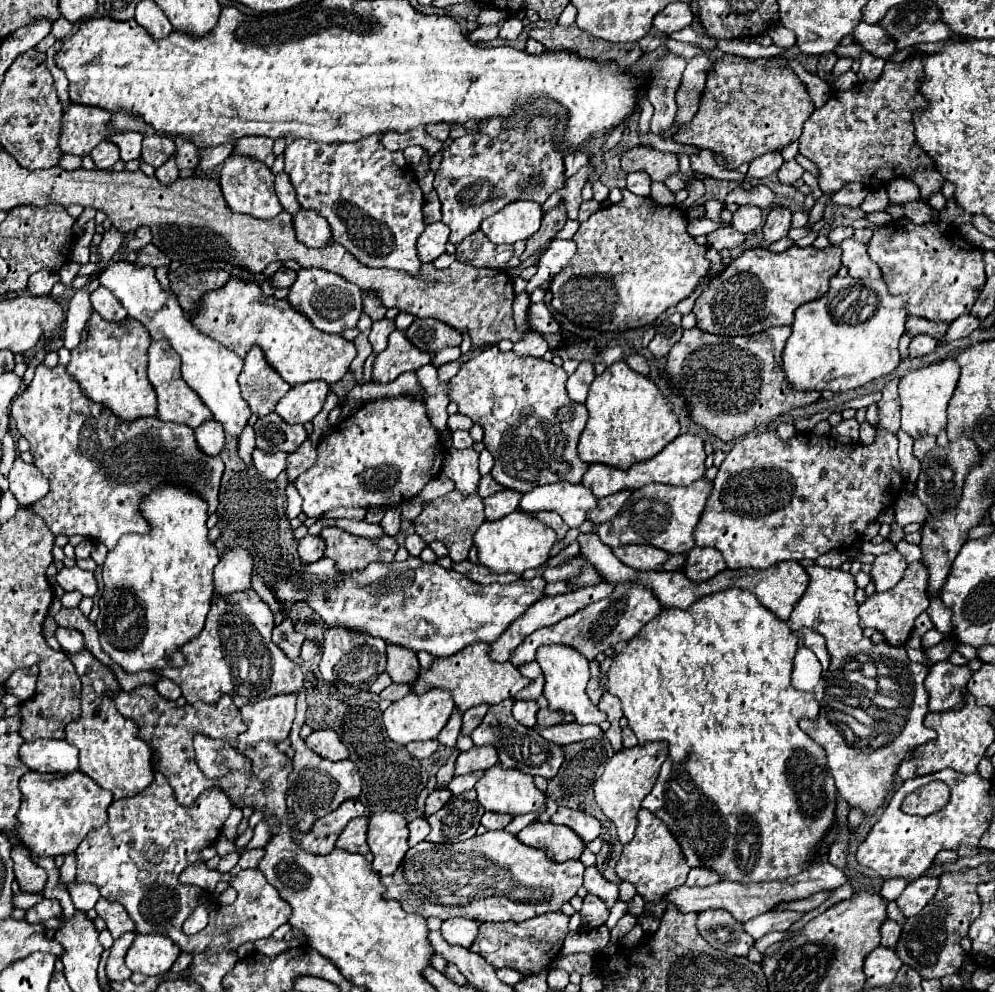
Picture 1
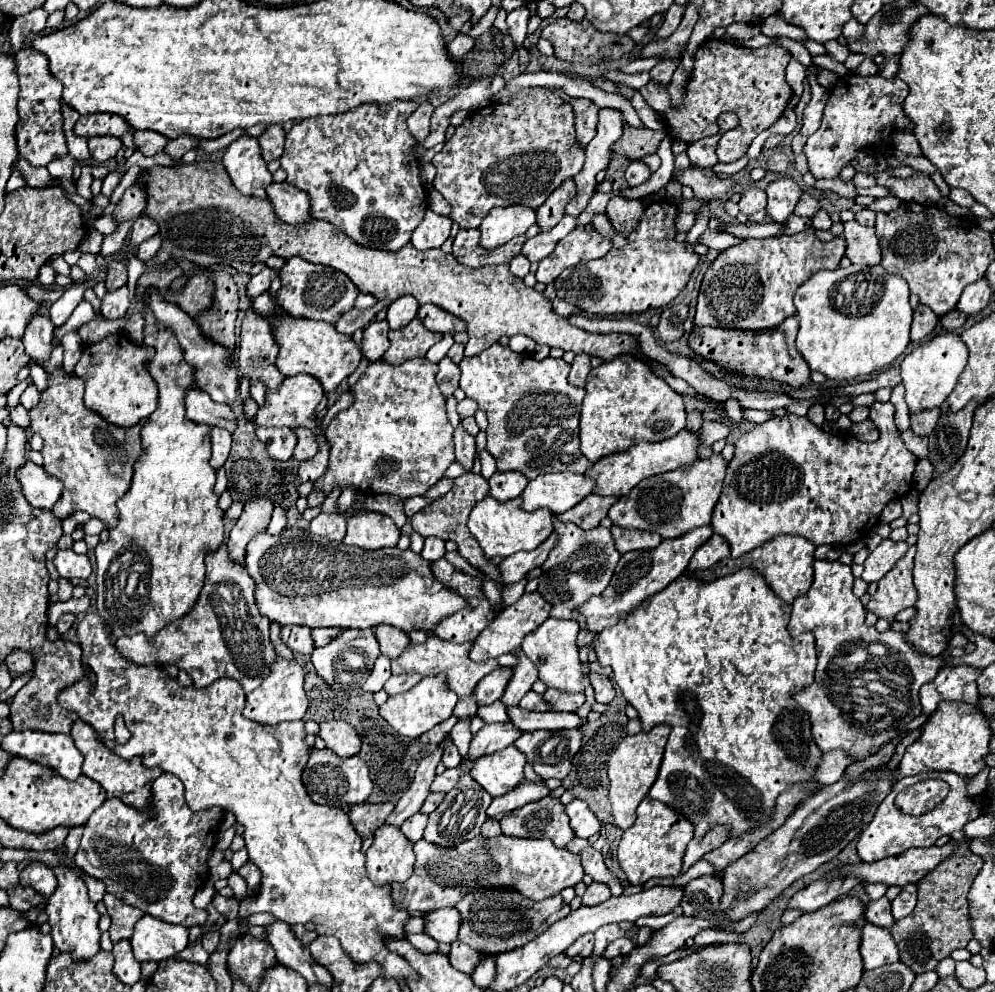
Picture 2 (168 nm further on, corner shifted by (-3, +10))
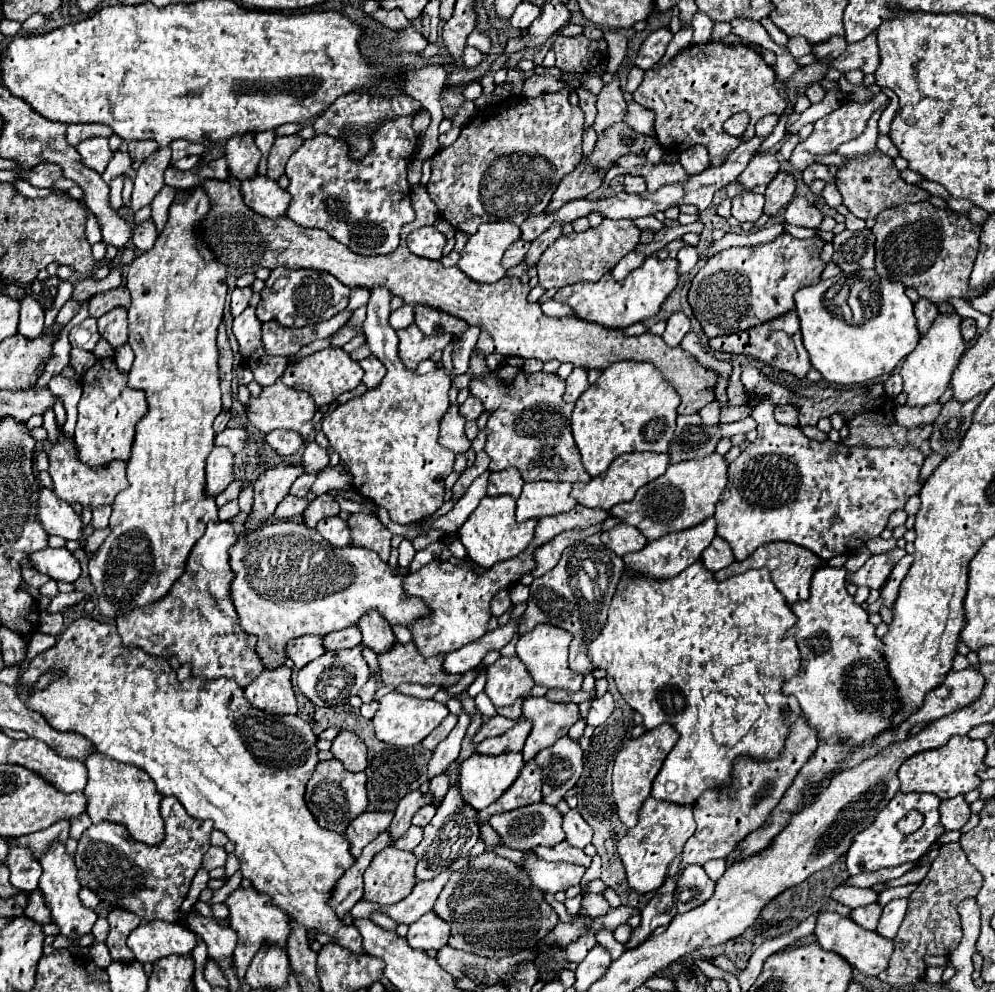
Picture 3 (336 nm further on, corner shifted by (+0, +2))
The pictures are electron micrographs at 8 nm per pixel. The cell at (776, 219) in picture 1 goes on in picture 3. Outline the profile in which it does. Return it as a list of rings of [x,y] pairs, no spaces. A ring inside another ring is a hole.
[[[778,172],[774,180],[766,188],[766,206],[764,212],[768,216],[776,216],[792,198],[794,198],[794,178],[792,174]]]

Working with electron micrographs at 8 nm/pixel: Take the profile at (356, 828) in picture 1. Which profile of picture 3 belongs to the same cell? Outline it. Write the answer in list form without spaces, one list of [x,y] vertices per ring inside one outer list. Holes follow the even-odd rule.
[[[364,812],[356,820],[352,820],[350,828],[346,830],[346,838],[350,842],[350,854],[358,858],[362,848],[390,826],[392,818],[394,812]]]

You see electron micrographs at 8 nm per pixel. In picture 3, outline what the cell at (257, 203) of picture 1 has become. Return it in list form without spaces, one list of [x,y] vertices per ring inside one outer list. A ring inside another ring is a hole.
[[[254,132],[250,136],[232,136],[226,142],[226,162],[230,166],[230,182],[240,184],[242,180],[250,180],[256,176],[260,150],[254,144]]]

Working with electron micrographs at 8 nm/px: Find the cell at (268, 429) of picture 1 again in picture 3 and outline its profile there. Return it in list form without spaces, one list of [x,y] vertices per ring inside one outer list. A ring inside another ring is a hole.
[[[310,442],[304,450],[302,456],[302,464],[306,468],[306,472],[320,472],[328,466],[328,452],[324,448],[320,448],[316,442]]]

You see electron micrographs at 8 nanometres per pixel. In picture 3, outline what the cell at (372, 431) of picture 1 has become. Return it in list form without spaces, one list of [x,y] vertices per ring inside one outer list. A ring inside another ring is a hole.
[[[386,288],[370,290],[368,300],[368,316],[364,320],[364,336],[370,344],[370,350],[380,362],[386,362],[386,376],[378,388],[368,390],[360,398],[352,398],[350,402],[336,406],[328,416],[322,420],[322,432],[328,436],[330,446],[340,454],[346,464],[346,470],[352,474],[354,490],[366,496],[368,500],[384,506],[390,514],[390,520],[396,524],[416,524],[428,516],[432,516],[444,502],[444,480],[452,472],[454,466],[454,452],[448,448],[440,448],[438,444],[438,424],[442,414],[448,410],[448,390],[450,390],[450,376],[446,370],[434,370],[424,376],[414,374],[408,370],[400,356],[398,356],[398,336],[396,330],[390,326],[390,298],[392,294]]]

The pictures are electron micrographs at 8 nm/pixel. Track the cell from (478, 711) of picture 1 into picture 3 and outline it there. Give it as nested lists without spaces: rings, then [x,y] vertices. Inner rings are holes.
[[[500,656],[486,670],[486,676],[488,682],[484,692],[496,708],[512,706],[518,698],[528,698],[530,690],[534,688],[534,680],[518,656]]]

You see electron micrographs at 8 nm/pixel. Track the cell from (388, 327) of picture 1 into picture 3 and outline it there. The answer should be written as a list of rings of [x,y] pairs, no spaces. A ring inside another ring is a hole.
[[[370,356],[370,358],[362,360],[360,366],[362,366],[362,370],[364,370],[364,380],[362,380],[362,382],[364,382],[368,388],[376,388],[376,386],[382,382],[382,376],[386,374],[384,364],[382,364],[376,356]]]

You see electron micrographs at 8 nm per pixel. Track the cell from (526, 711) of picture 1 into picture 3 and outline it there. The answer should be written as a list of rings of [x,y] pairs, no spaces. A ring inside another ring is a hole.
[[[528,698],[524,700],[522,710],[524,718],[530,718],[534,722],[522,750],[525,763],[542,748],[548,748],[558,738],[566,736],[572,724],[580,718],[578,704],[556,704],[546,698]]]

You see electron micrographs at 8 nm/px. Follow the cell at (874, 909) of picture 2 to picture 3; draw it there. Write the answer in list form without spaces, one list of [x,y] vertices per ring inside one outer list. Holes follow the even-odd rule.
[[[866,904],[862,908],[856,908],[850,912],[850,918],[860,924],[862,928],[866,930],[876,930],[876,924],[880,920],[880,912],[882,912],[882,906],[880,904]]]

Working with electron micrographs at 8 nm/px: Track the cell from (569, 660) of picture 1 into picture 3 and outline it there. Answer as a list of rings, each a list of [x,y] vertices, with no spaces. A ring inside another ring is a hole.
[[[538,624],[534,630],[520,636],[520,640],[516,644],[516,654],[520,656],[524,666],[530,670],[536,684],[542,684],[546,688],[564,688],[564,690],[578,692],[582,688],[584,676],[576,674],[568,668],[570,640],[572,640],[572,636],[562,628],[556,628],[556,626],[550,626],[550,624]]]

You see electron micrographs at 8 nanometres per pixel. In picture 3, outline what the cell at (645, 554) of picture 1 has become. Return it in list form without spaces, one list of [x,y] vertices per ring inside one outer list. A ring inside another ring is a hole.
[[[618,524],[608,532],[600,534],[602,544],[608,546],[612,552],[616,552],[618,556],[624,556],[628,552],[638,552],[646,546],[646,538],[638,532],[638,528],[630,526],[630,524]]]

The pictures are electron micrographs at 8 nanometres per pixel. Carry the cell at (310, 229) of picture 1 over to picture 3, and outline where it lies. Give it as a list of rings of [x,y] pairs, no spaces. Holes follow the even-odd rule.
[[[260,174],[252,180],[244,180],[240,184],[240,192],[244,196],[244,204],[266,218],[284,216],[290,204],[290,194],[274,180]]]

